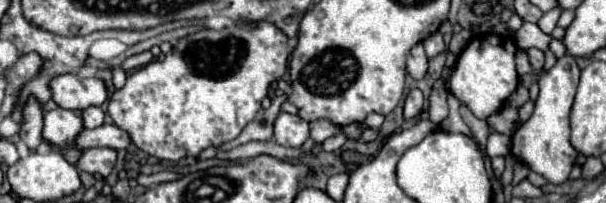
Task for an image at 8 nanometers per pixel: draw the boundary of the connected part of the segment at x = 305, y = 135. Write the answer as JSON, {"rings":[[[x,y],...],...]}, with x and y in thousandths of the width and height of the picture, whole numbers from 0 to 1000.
{"rings":[[[464,557],[454,596],[454,695],[470,724],[497,724],[510,685],[510,606],[493,567]]]}

